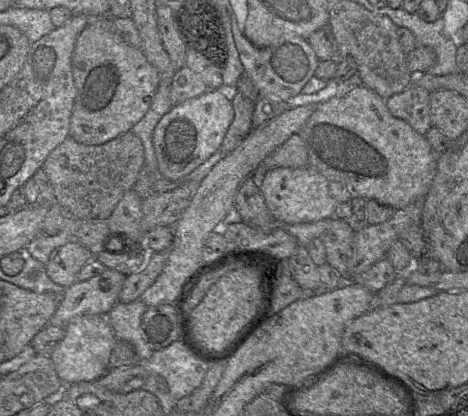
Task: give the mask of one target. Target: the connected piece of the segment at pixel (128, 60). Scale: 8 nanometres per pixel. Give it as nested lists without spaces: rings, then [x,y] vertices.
[[[91,18],[90,19],[90,22],[83,29],[83,31],[81,32],[81,34],[79,35],[77,39],[74,54],[73,54],[73,76],[74,76],[74,82],[76,86],[76,100],[75,100],[74,108],[72,112],[69,135],[73,139],[75,139],[77,142],[85,144],[85,145],[101,145],[110,140],[117,138],[118,136],[128,131],[132,131],[133,126],[137,124],[149,110],[152,104],[152,101],[154,99],[155,93],[160,85],[159,72],[148,61],[142,49],[128,44],[112,31],[105,29],[104,19],[105,18]]]

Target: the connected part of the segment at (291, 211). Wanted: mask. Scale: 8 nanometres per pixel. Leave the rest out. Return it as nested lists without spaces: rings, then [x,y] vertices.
[[[273,168],[260,176],[260,190],[267,208],[282,225],[312,223],[335,216],[336,201],[329,192],[329,180],[314,168]]]

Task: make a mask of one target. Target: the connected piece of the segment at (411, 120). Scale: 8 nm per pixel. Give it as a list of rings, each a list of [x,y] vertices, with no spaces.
[[[411,84],[401,93],[386,99],[386,106],[392,116],[406,121],[425,137],[433,126],[430,118],[430,93],[423,87]]]

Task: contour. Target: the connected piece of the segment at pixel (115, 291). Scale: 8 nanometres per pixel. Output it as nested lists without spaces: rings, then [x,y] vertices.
[[[107,268],[103,273],[86,281],[76,281],[64,290],[61,301],[49,324],[66,326],[72,319],[84,315],[107,314],[118,303],[127,275]]]

